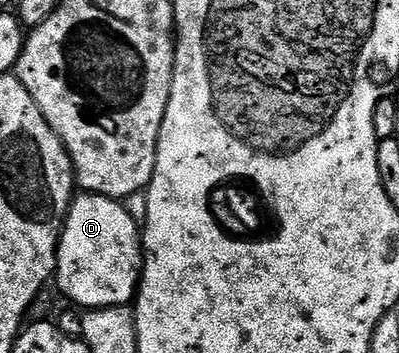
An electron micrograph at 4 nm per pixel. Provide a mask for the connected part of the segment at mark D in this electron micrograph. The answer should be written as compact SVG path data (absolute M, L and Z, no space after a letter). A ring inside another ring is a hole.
M80 193L67 209L63 232L59 235L59 260L55 264L54 277L68 298L68 303L87 310L100 310L110 306L126 306L134 299L139 288L139 276L143 272L143 239L141 226L126 210L122 201L100 194Z

